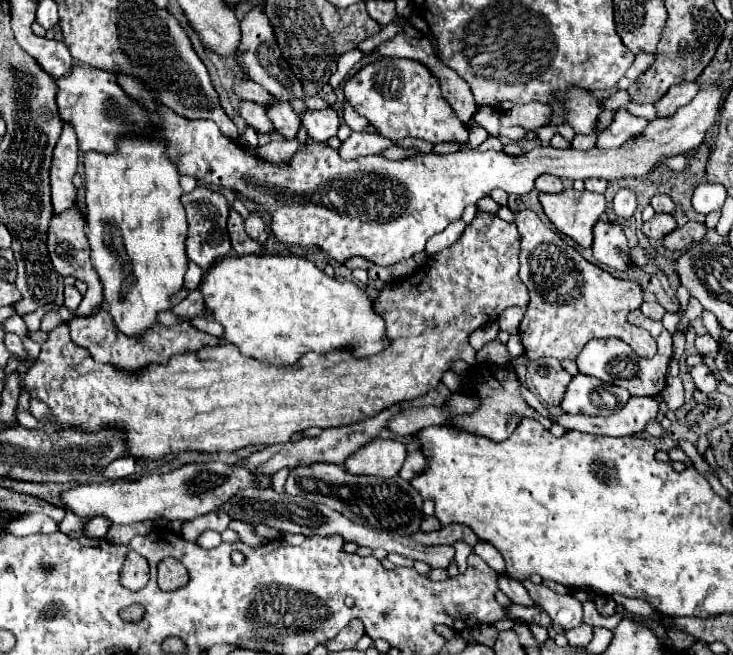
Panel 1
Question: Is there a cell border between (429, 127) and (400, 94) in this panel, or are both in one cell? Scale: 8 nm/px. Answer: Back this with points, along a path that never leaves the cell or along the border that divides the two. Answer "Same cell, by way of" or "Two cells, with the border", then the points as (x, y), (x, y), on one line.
Same cell, by way of (426, 123), (419, 113)

